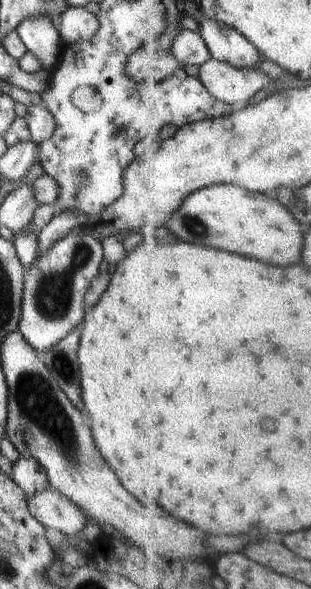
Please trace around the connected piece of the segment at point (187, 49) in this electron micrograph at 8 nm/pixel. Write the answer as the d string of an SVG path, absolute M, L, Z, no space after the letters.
M183 30L171 49L175 52L175 56L181 60L183 66L197 64L202 67L206 62L214 58L200 30Z

